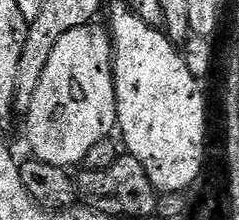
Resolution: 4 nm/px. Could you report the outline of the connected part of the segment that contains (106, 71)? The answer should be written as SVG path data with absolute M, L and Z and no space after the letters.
M94 22L78 26L75 30L67 30L63 38L59 38L54 52L51 53L51 59L43 69L43 78L39 78L39 90L35 90L35 98L31 98L31 110L24 117L25 132L29 135L29 148L34 157L43 162L51 162L51 166L72 169L73 164L80 165L87 158L87 150L99 142L110 139L117 128L117 99L115 98L115 82L113 81L113 41L104 27L100 28L100 23Z

